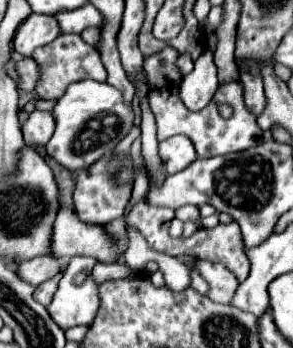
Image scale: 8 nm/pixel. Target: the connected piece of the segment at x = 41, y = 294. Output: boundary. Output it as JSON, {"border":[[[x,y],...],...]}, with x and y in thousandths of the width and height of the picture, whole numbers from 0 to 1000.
{"border":[[[195,790],[195,796],[181,796],[181,802],[154,807],[154,813],[140,813],[140,819],[126,825],[126,836],[119,836],[119,865],[133,865],[147,882],[160,882],[160,876],[174,871],[188,836],[195,836],[201,802],[208,802],[208,790]]]}

